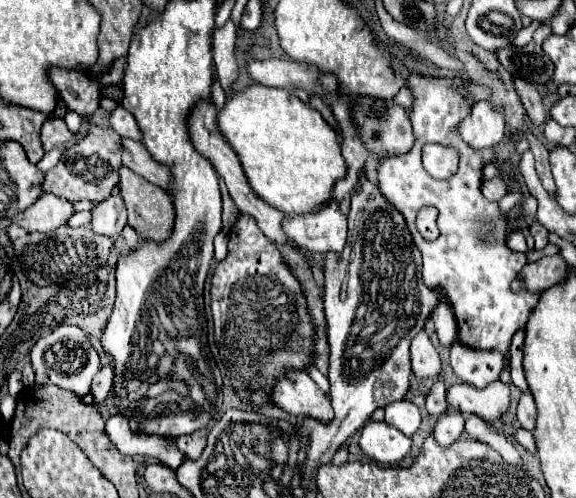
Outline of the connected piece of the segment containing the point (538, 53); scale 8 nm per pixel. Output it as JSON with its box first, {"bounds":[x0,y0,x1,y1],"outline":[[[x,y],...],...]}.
{"bounds":[497,25,555,85],"outline":[[[539,25],[539,29],[533,33],[533,39],[523,49],[509,45],[507,49],[497,51],[501,65],[521,79],[527,79],[535,85],[545,85],[555,69],[551,67],[551,59],[543,55],[543,41],[547,35],[551,35],[551,29],[547,25]]]}

